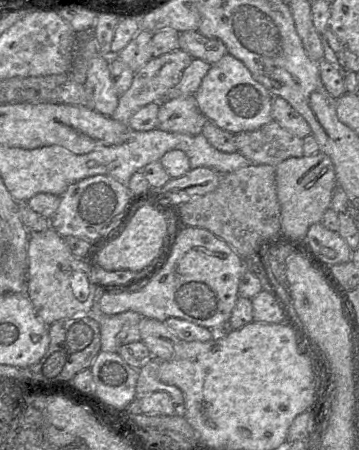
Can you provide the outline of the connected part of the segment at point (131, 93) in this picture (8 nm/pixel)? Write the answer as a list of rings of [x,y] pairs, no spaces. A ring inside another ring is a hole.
[[[182,49],[173,50],[158,57],[152,57],[140,70],[134,73],[129,89],[119,96],[118,105],[111,118],[127,123],[133,114],[149,103],[163,101],[167,92],[176,86],[184,69],[191,63],[192,57]]]

